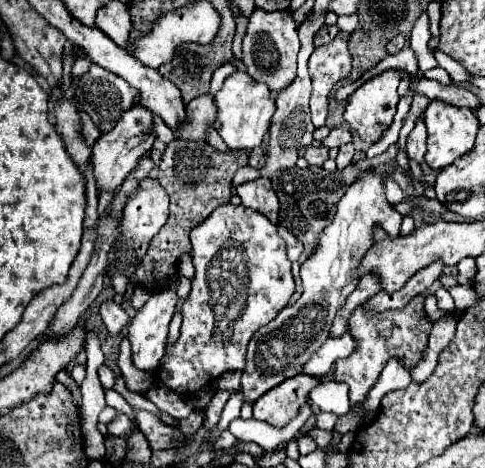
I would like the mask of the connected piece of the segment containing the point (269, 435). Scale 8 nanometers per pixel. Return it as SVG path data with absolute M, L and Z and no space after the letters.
M309 402L303 404L299 410L301 410L301 412L299 412L285 428L273 428L273 426L269 426L269 424L265 424L265 422L255 420L255 418L251 418L251 420L235 418L235 420L233 420L233 426L231 426L233 436L235 436L237 440L255 442L255 444L259 444L265 452L273 452L275 446L277 446L277 442L289 442L289 440L295 436L295 432L301 430L303 422L307 422L309 416L313 414Z

